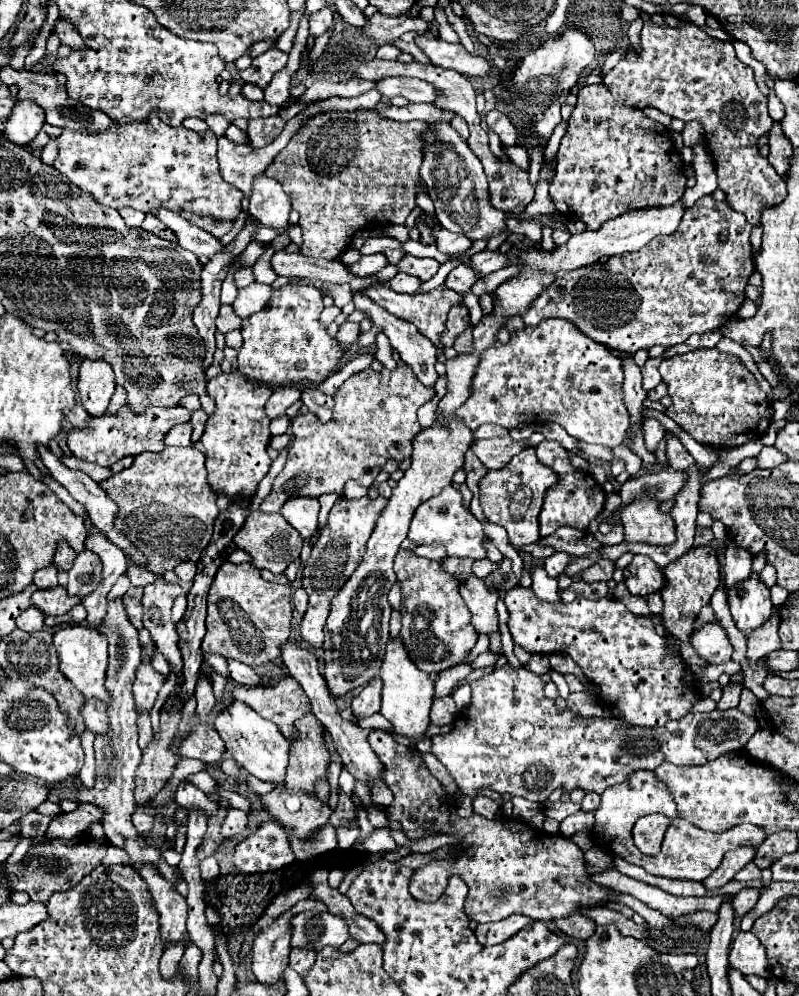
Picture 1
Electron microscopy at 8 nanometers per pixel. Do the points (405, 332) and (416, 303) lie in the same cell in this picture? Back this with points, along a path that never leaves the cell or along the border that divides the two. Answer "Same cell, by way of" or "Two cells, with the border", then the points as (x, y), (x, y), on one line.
Two cells, with the border (361, 291), (374, 300), (376, 304), (379, 304), (379, 307), (386, 309), (398, 318), (412, 322), (438, 349)

